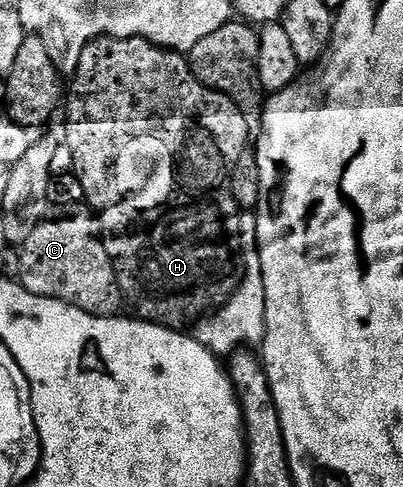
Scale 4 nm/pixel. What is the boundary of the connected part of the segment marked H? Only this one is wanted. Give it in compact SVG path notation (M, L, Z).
M99 37L96 41L90 41L85 51L81 51L81 59L77 63L73 81L75 86L72 89L70 86L69 96L65 101L65 113L67 109L65 144L73 153L75 177L81 179L81 187L85 187L86 204L99 218L99 228L103 234L107 254L115 268L115 279L119 282L122 300L126 308L128 305L132 309L128 310L140 321L164 325L166 329L182 330L187 327L183 325L194 326L212 311L226 305L239 290L239 284L243 282L245 262L241 254L245 244L244 214L233 195L231 180L239 161L248 152L249 142L253 137L253 129L251 133L251 125L247 122L250 121L248 114L242 113L233 103L233 99L209 88L208 85L203 85L196 79L191 72L190 60L184 54L163 49L160 45L154 45L151 41L140 37Z

